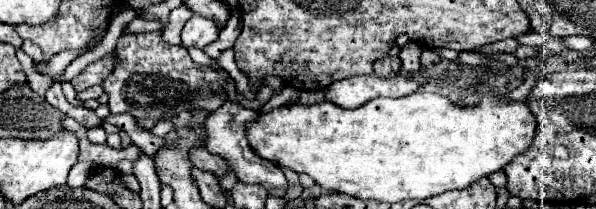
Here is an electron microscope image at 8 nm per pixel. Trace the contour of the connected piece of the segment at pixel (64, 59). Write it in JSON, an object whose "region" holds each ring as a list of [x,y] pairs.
{"region":[[[90,42],[90,46],[88,46],[86,50],[78,50],[78,52],[64,50],[64,52],[58,52],[58,54],[54,54],[46,64],[44,64],[44,62],[38,62],[38,64],[36,64],[36,70],[38,70],[40,74],[50,76],[50,78],[62,76],[64,70],[66,70],[66,66],[68,66],[74,58],[78,58],[80,54],[84,54],[84,52],[88,52],[88,50],[92,50],[92,42]]]}

